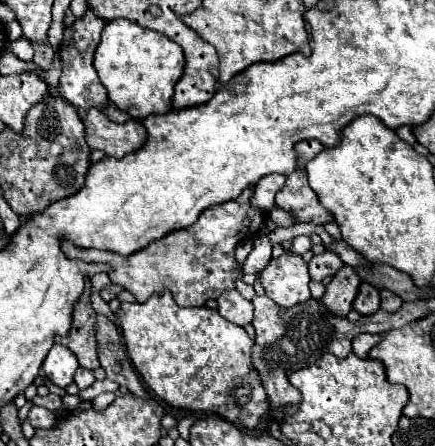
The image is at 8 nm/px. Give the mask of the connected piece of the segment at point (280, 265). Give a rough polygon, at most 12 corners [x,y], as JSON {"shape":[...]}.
{"shape":[[286,251],[258,275],[284,309],[310,299],[308,265]]}

